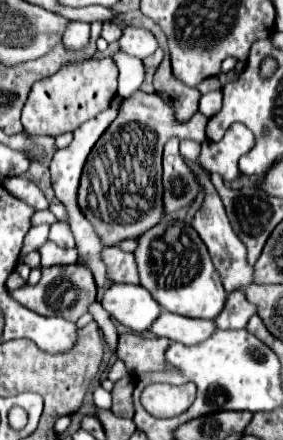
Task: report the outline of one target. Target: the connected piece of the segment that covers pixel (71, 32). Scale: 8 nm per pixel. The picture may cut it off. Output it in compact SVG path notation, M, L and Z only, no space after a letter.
M71 22L63 34L63 44L67 46L67 50L71 50L71 52L83 50L83 46L87 46L87 42L89 42L89 24Z

